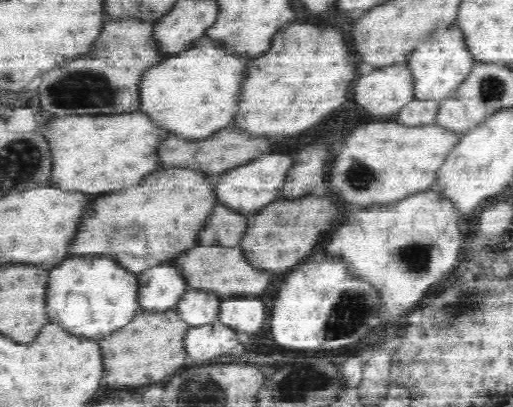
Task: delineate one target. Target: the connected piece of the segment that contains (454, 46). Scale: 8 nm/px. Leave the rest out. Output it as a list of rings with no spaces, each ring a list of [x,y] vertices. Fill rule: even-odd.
[[[451,25],[445,31],[438,31],[416,45],[406,62],[413,79],[414,99],[441,102],[450,98],[453,90],[465,80],[474,60],[463,43],[463,33]]]

